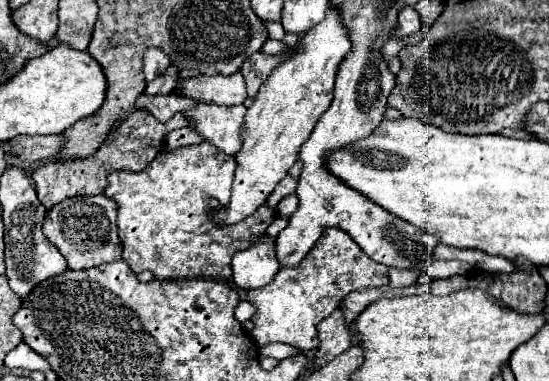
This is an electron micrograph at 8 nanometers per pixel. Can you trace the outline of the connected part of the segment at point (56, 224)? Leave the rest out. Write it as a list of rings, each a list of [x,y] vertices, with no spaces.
[[[104,194],[70,198],[46,212],[42,222],[42,232],[68,260],[70,270],[94,268],[106,262],[122,260],[122,242],[118,238],[116,214],[118,214],[116,200]]]

